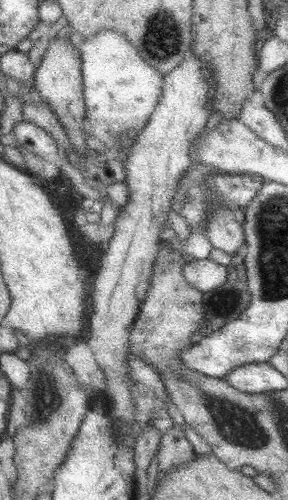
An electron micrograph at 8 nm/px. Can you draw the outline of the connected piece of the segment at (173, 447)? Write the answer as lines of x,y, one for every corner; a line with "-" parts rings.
174,425
167,432
162,433
157,452
158,470
161,475
196,456
180,426

